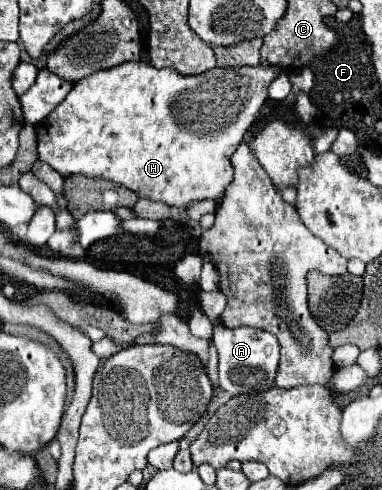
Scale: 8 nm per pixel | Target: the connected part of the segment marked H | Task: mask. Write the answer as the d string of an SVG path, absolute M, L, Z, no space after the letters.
M124 62L100 70L74 84L50 118L44 118L38 130L38 156L58 174L82 174L122 184L140 198L158 200L170 206L188 206L194 200L220 200L230 186L232 154L244 140L246 130L256 120L266 100L268 84L282 72L280 66L242 66L214 68L204 74L184 76L170 68L154 68L146 62Z

